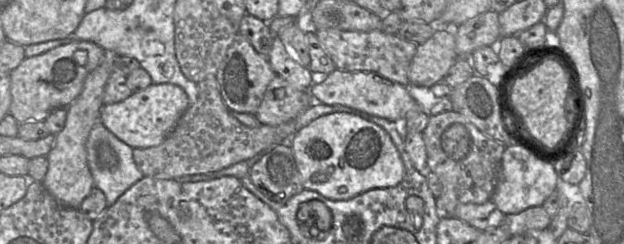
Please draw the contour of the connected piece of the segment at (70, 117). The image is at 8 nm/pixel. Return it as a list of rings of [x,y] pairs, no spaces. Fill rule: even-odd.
[[[105,51],[101,63],[85,78],[78,97],[67,107],[67,118],[63,129],[55,135],[55,143],[46,155],[49,166],[42,181],[49,193],[60,203],[79,209],[83,200],[94,187],[94,180],[87,161],[86,142],[95,123],[100,120],[104,89],[114,71],[114,52]]]

